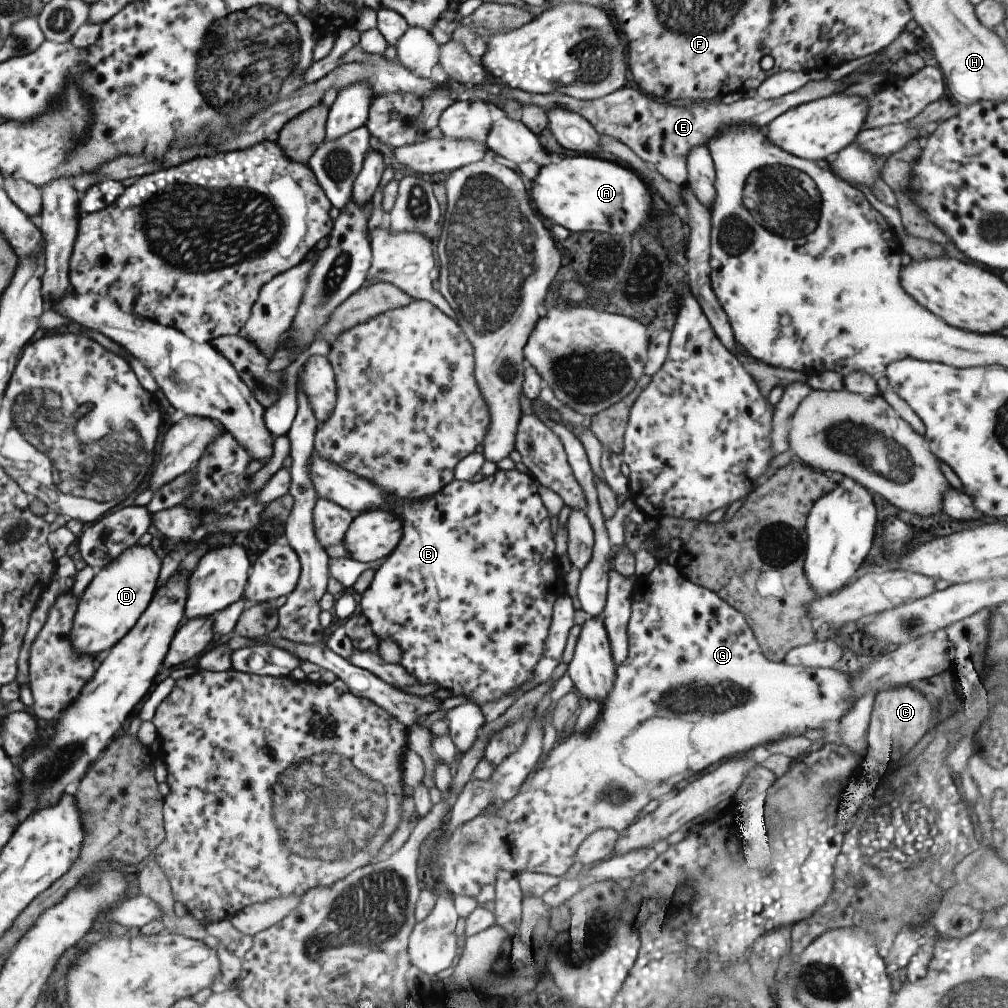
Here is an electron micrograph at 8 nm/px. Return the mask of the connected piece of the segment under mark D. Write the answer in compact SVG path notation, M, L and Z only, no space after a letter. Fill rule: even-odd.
M134 544L116 560L97 571L79 598L78 610L70 630L70 644L78 654L96 657L112 648L138 622L157 590L163 555L156 544Z

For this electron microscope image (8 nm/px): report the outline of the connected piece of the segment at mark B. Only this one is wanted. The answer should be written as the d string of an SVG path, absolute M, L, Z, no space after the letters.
M316 452L310 458L310 476L312 476L312 484L319 498L330 500L338 506L342 506L344 510L355 513L358 510L382 509L384 506L388 511L398 514L402 518L402 540L394 552L389 554L386 561L375 572L370 586L357 599L360 603L360 610L370 622L372 630L379 638L390 638L400 646L402 652L402 660L400 665L404 666L404 670L408 674L412 674L416 678L418 684L432 684L439 686L444 690L449 690L453 696L465 696L468 701L476 703L479 707L486 702L497 701L502 695L508 694L514 688L520 688L524 682L532 680L534 666L544 656L545 642L549 635L551 622L553 619L553 606L557 598L563 593L563 579L558 576L559 562L555 551L555 535L552 534L551 516L546 510L546 506L540 498L539 487L536 480L530 473L522 473L517 469L501 471L498 469L494 474L482 477L479 482L470 482L454 479L449 482L441 491L434 493L432 498L428 498L426 502L404 502L402 506L388 506L388 498L397 499L386 494L382 488L378 488L376 484L368 482L365 478L356 476L356 473L348 472L345 468L340 467L330 460L318 456Z

